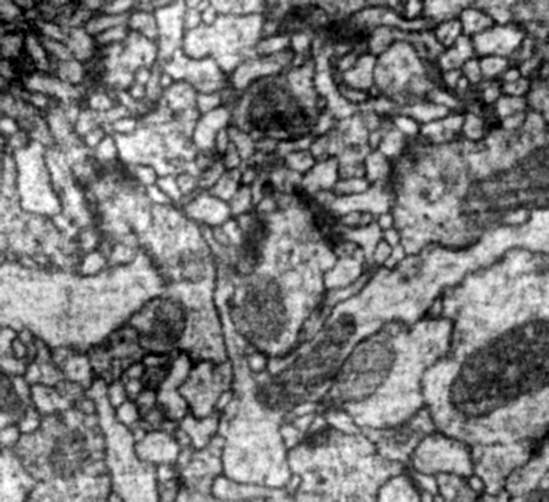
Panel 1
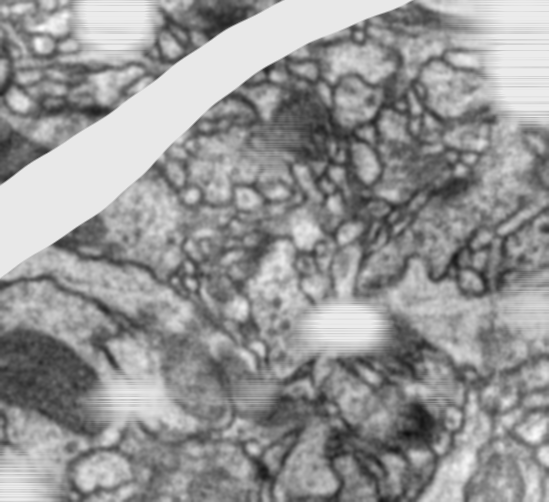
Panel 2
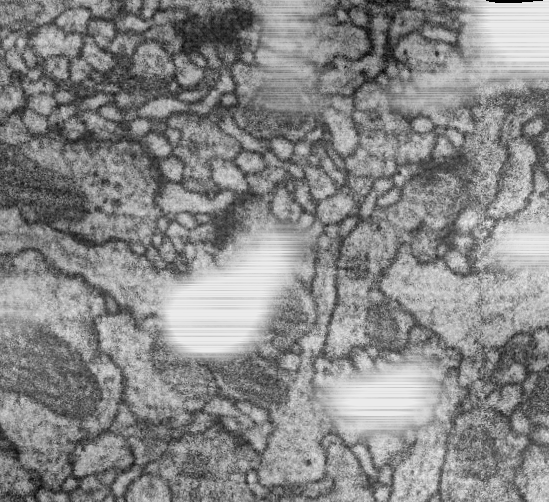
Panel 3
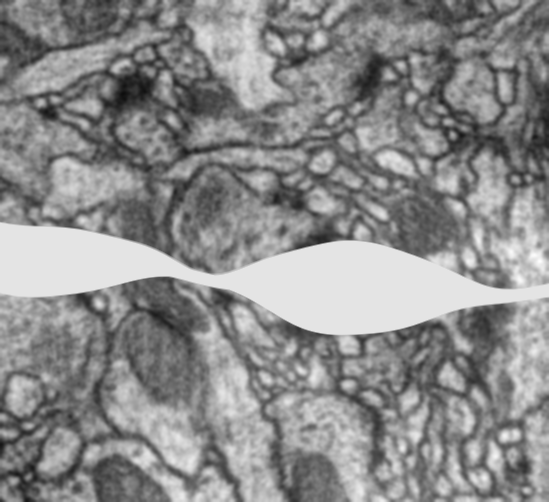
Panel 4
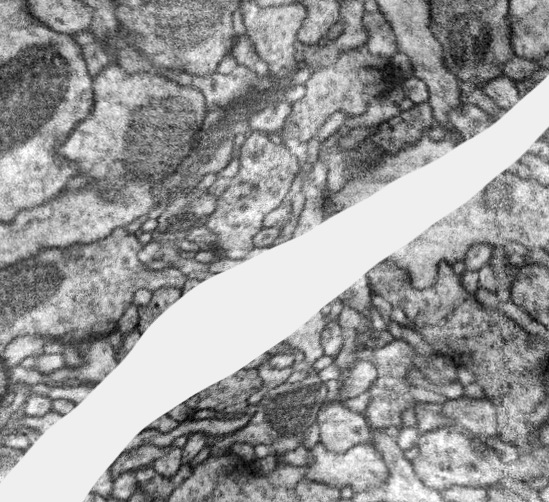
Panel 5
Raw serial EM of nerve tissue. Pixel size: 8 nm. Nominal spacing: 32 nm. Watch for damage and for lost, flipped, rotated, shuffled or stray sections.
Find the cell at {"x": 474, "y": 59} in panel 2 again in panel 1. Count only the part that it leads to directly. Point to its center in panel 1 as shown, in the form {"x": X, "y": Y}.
{"x": 115, "y": 34}

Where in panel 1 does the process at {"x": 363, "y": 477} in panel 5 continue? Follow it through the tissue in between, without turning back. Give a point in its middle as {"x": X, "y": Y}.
{"x": 230, "y": 40}

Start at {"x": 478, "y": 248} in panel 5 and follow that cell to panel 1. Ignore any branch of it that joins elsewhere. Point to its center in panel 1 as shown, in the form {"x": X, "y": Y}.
{"x": 92, "y": 263}

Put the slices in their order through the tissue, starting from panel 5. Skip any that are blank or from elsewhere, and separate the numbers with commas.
5, 2, 4, 3, 1

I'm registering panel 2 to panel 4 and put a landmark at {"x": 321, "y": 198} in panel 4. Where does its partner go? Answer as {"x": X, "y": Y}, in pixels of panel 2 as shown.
{"x": 309, "y": 233}

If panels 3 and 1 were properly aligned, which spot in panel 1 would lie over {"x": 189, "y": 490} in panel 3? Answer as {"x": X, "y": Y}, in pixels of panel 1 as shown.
{"x": 359, "y": 490}

